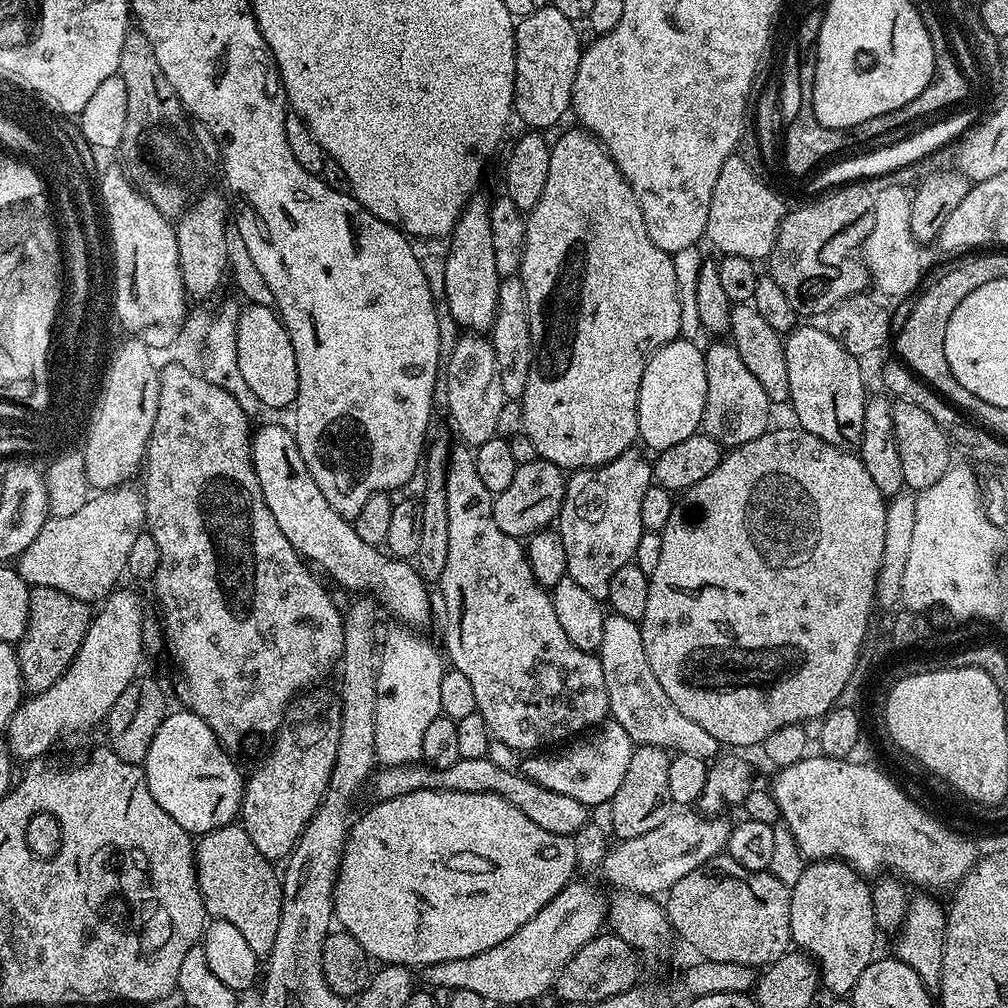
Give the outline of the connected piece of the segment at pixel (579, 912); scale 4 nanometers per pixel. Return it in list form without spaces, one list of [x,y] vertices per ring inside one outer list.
[[[573,882],[563,888],[557,896],[526,926],[522,926],[506,942],[482,950],[470,958],[454,958],[454,962],[438,962],[427,965],[422,975],[429,989],[450,987],[452,990],[471,990],[482,994],[489,1005],[492,1004],[528,1004],[536,1000],[544,991],[556,983],[556,975],[590,942],[601,935],[606,924],[606,900],[602,895],[592,892],[588,884]]]

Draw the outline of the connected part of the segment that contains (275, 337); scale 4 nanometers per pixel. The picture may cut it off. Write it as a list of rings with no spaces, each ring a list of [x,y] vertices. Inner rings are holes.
[[[248,304],[239,309],[237,318],[238,365],[255,399],[268,408],[295,405],[298,394],[298,366],[290,334],[272,308]]]

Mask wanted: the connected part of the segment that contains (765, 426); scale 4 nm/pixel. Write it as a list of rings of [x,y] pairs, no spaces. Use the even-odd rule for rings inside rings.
[[[731,342],[707,345],[704,348],[706,366],[706,406],[704,407],[703,435],[714,438],[721,449],[731,450],[746,442],[754,442],[762,433],[769,431],[768,408],[770,401],[762,382],[750,374],[746,362]]]

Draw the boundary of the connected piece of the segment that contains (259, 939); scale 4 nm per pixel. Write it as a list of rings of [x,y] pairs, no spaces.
[[[233,822],[205,832],[195,841],[194,855],[196,858],[196,877],[202,894],[205,913],[209,917],[230,922],[246,937],[250,950],[261,958],[267,957],[274,946],[274,934],[278,934],[278,918],[282,918],[282,890],[284,885],[281,877],[274,869],[273,861],[258,854],[258,846],[250,842],[250,834],[239,823]]]

